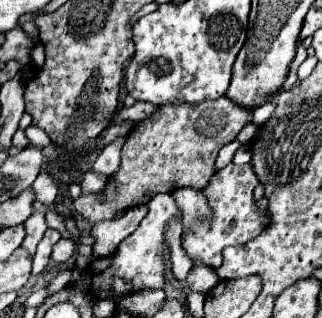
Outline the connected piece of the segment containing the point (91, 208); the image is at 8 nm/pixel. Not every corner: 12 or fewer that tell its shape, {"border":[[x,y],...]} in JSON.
{"border":[[229,97],[169,103],[121,147],[105,203],[73,209],[105,221],[179,187],[203,189],[223,145],[253,111]]}

